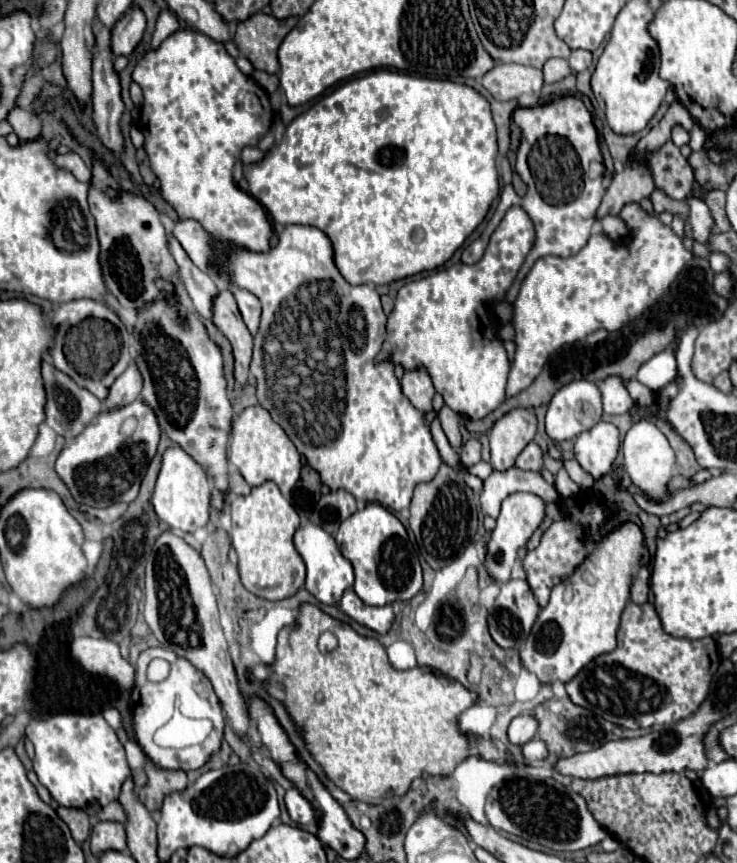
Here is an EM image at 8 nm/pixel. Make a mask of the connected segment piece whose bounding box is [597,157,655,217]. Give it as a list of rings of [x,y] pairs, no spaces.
[[[631,157],[625,161],[621,171],[615,171],[609,189],[605,191],[605,197],[599,205],[597,217],[605,217],[607,213],[617,215],[621,207],[629,201],[641,201],[651,195],[655,189],[655,181],[651,177],[651,171],[647,169],[645,161],[633,161]]]

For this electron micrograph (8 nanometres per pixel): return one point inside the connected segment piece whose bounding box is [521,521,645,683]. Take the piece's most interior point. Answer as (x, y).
(580, 621)

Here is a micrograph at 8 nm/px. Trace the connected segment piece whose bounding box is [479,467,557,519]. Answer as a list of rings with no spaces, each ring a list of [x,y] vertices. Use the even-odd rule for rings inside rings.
[[[511,467],[505,471],[493,471],[485,481],[483,481],[483,491],[479,495],[481,503],[481,513],[487,517],[497,519],[499,515],[499,505],[505,497],[517,491],[529,491],[539,497],[543,497],[547,503],[555,501],[557,491],[549,483],[543,481],[543,477],[535,471],[525,471],[519,467]]]

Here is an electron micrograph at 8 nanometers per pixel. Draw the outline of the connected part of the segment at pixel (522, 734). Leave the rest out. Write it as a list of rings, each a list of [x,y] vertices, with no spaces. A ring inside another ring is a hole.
[[[531,713],[517,715],[509,725],[509,741],[515,745],[523,745],[537,735],[537,729],[539,725],[535,725],[535,717],[531,717]]]

